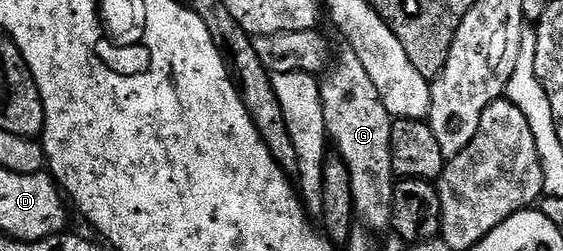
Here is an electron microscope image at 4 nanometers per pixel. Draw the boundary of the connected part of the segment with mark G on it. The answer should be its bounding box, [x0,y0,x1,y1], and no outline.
[320,50,396,233]

